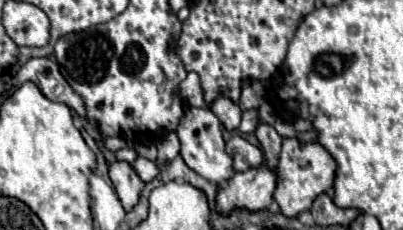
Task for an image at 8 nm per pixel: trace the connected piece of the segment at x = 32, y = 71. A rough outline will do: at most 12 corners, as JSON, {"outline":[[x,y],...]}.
{"outline":[[30,59],[18,85],[32,81],[42,95],[86,117],[84,101],[54,59]]}

